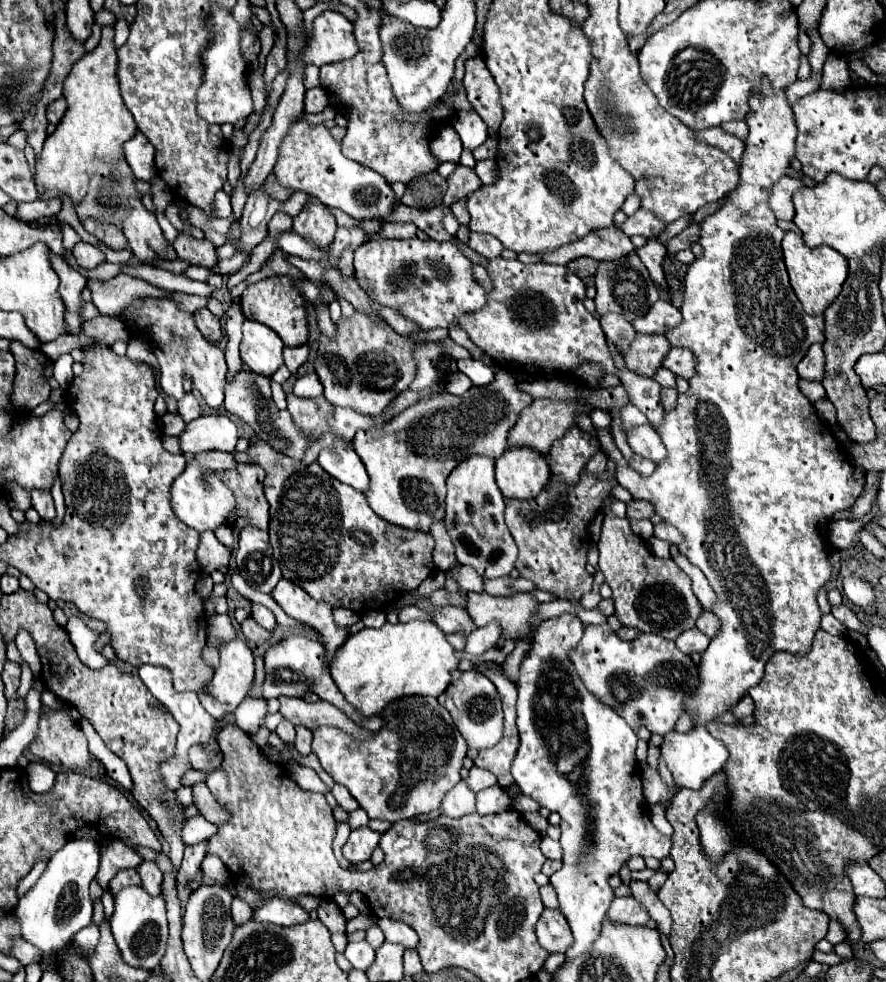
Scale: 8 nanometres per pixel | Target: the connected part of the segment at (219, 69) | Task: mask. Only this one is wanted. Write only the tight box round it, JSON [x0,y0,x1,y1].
[196,6,252,124]

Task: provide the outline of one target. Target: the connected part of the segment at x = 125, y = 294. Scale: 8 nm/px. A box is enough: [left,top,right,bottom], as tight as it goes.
[88,274,164,316]

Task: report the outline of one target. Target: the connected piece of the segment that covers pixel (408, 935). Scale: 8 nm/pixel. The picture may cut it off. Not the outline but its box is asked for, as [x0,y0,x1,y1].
[376,918,418,948]

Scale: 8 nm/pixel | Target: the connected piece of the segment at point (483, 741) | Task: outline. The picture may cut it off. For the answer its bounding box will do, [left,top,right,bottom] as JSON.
[438,670,504,750]

